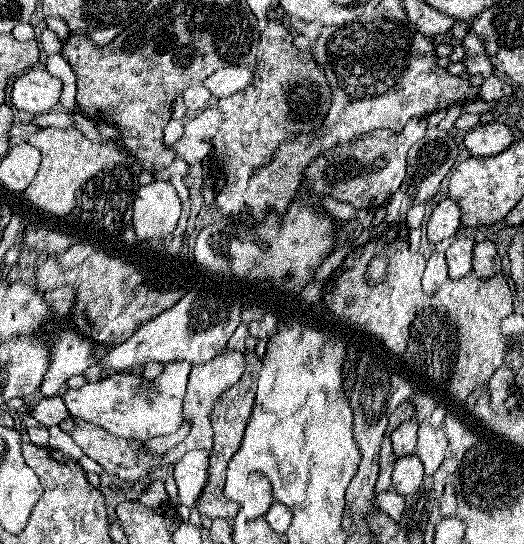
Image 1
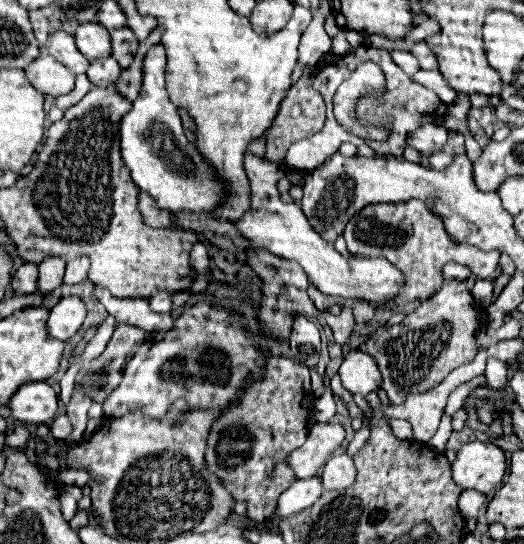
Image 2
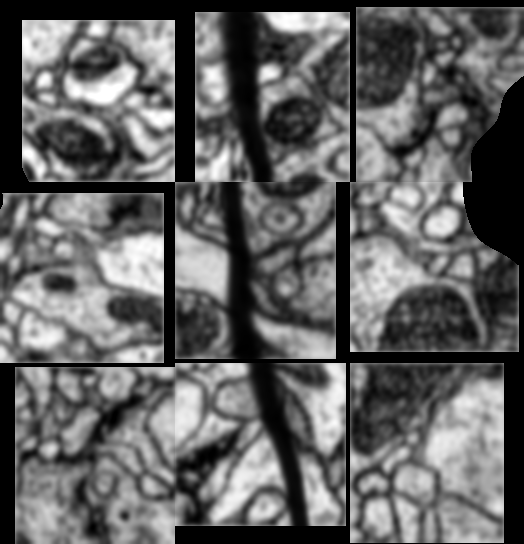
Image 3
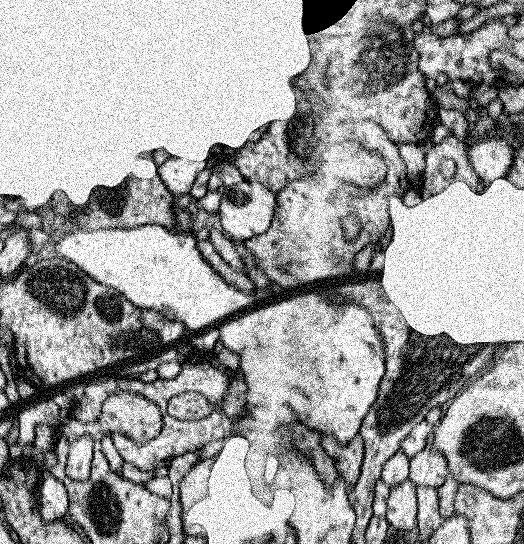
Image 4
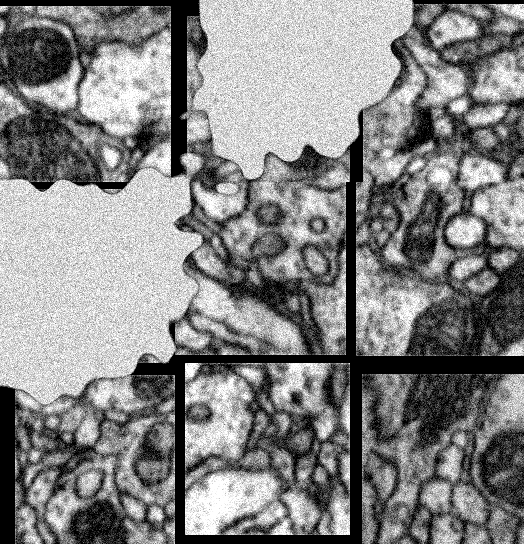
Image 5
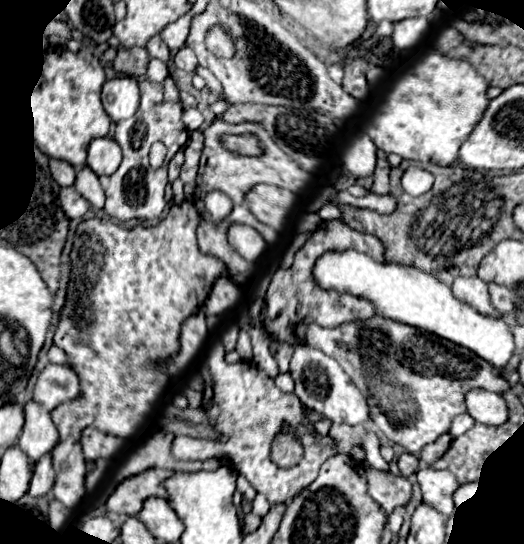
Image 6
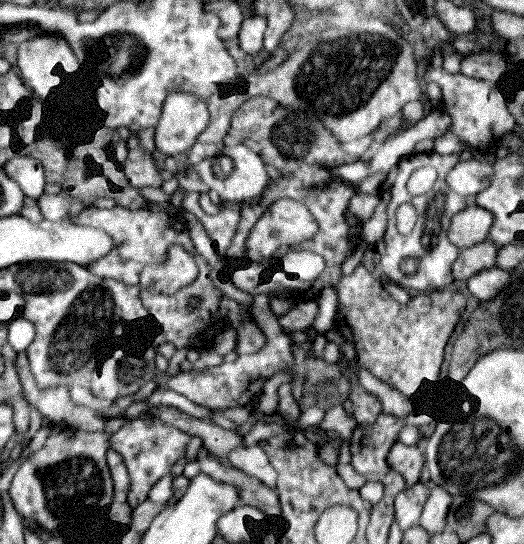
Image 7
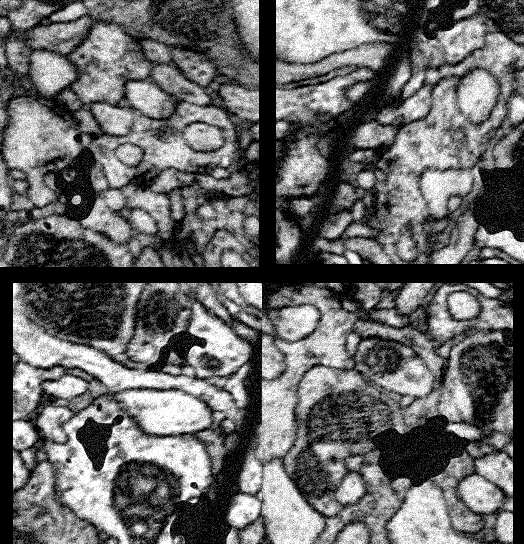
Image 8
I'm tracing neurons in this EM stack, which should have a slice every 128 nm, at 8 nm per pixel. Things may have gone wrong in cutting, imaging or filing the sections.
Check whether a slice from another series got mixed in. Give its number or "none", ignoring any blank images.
none

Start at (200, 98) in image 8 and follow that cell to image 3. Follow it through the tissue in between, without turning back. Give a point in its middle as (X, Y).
(439, 263)

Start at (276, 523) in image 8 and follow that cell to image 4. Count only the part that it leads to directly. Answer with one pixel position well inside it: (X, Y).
(322, 360)

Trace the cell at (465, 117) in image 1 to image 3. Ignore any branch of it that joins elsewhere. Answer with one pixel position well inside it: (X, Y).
(452, 138)

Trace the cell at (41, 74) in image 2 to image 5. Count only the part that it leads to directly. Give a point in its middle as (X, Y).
(470, 506)

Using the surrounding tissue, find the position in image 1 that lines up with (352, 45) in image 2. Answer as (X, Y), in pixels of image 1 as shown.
(167, 488)

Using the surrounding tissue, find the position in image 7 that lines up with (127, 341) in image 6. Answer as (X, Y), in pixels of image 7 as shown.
(391, 388)

